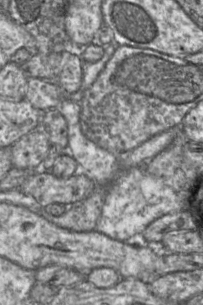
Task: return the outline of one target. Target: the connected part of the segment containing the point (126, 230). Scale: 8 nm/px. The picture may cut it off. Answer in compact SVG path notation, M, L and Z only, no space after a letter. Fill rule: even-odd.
M113 42L104 47L104 54L97 62L82 61L82 83L75 93L66 93L62 89L62 102L59 110L64 116L68 127L67 151L79 164L79 170L94 180L99 187L106 187L102 212L96 225L96 230L120 241L140 241L140 236L146 227L154 220L186 209L187 193L179 193L164 184L160 179L147 173L144 167L135 166L121 169L118 155L100 147L88 139L81 130L80 101L84 92L94 83L108 60L114 54Z

